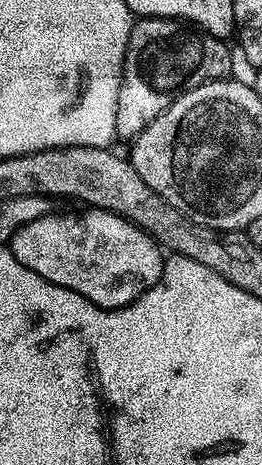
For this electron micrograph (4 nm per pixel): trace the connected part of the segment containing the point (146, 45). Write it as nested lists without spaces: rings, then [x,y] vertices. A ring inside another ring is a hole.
[[[139,17],[130,29],[128,46],[122,65],[122,83],[116,100],[116,122],[114,133],[119,139],[137,138],[156,116],[160,116],[186,90],[202,86],[205,82],[225,79],[230,72],[230,46],[221,38],[214,38],[204,30],[195,28],[173,18]]]

